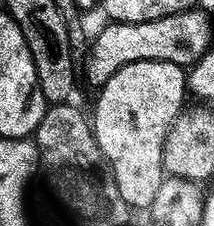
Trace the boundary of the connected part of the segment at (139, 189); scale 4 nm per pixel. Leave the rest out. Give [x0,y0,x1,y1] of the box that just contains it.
[90,61,186,209]

